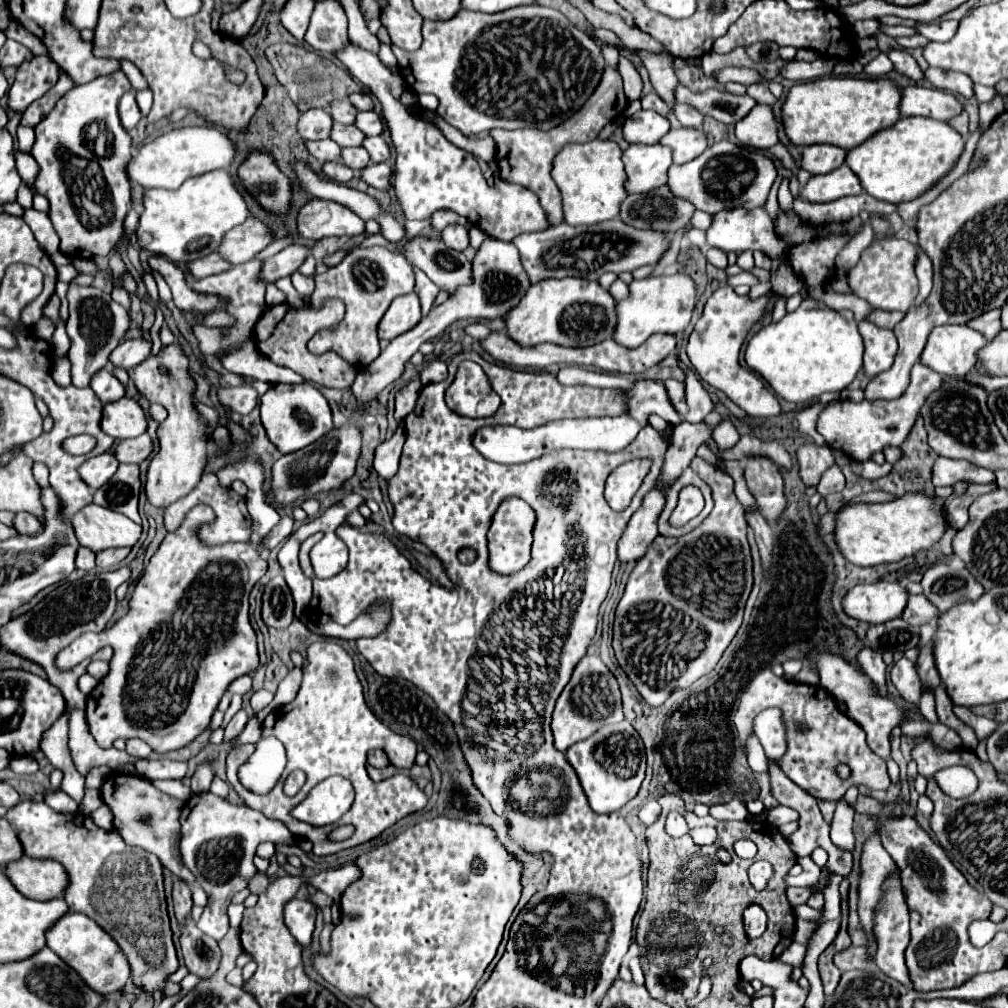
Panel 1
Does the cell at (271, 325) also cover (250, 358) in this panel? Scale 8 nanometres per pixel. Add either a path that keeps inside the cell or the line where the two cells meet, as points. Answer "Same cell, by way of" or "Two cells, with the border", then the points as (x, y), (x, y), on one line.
Two cells, with the border (254, 342), (258, 350), (274, 362), (274, 364), (293, 370), (302, 378), (305, 378), (305, 381)

